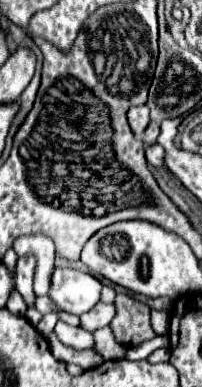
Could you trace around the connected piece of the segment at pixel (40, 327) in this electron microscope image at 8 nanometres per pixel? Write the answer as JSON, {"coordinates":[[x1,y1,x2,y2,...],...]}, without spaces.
{"coordinates":[[48,313,46,315,43,315,42,319,36,326,36,330,39,332,39,334,46,337,53,331,57,321,58,317,54,313]]}

